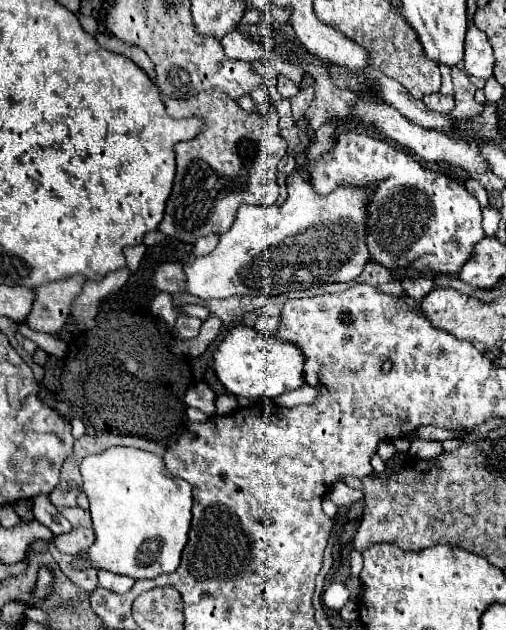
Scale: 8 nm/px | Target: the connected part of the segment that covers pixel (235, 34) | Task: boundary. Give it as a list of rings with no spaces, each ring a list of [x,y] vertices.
[[[230,30],[224,38],[222,38],[222,46],[224,52],[228,54],[228,58],[234,60],[242,60],[242,62],[254,62],[254,60],[262,60],[266,58],[268,50],[264,48],[262,42],[252,40],[252,36],[244,36],[240,34],[240,30]]]

